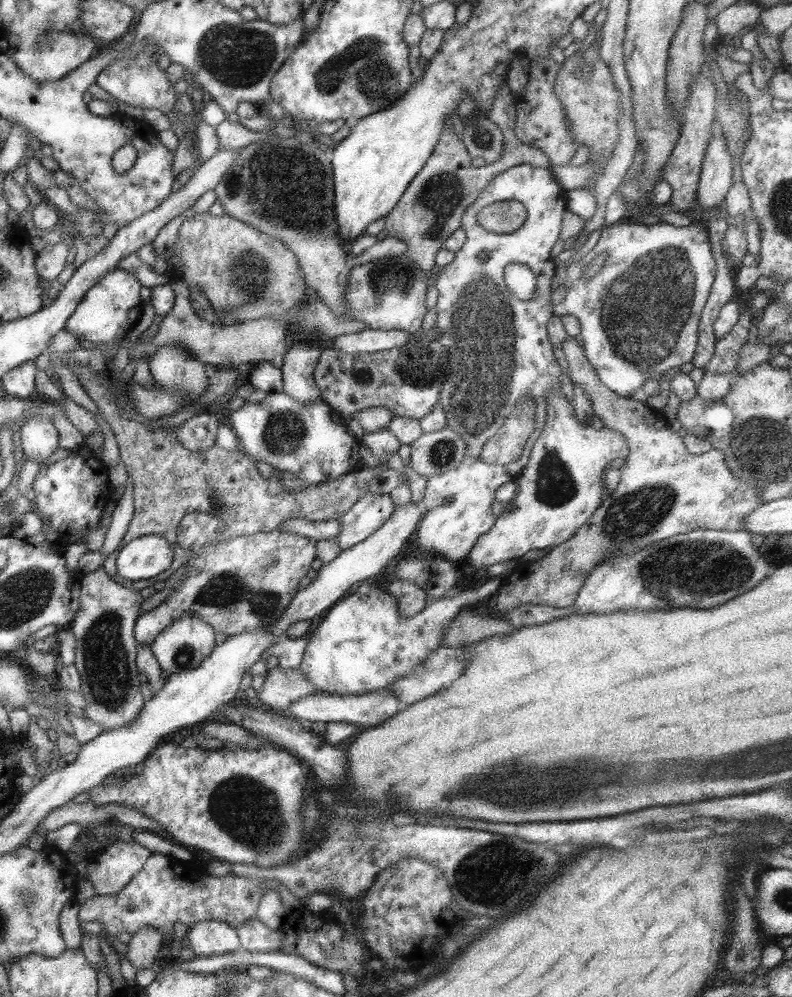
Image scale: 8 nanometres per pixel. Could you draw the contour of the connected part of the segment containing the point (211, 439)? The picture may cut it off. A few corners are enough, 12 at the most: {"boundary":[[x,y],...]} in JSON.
{"boundary":[[204,412],[175,428],[182,446],[202,452],[215,444],[221,419]]}

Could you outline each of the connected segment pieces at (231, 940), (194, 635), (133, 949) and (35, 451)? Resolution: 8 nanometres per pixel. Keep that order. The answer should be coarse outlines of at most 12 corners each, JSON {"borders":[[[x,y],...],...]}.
{"borders":[[[194,923],[184,943],[198,957],[240,948],[237,929]],[[182,614],[152,642],[165,675],[198,668],[216,632]],[[145,926],[132,935],[125,957],[137,970],[152,968],[162,936]],[[37,414],[18,432],[23,456],[43,462],[59,448],[52,421]]]}

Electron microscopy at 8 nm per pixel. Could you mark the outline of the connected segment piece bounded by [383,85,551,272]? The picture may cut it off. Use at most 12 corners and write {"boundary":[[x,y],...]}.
{"boundary":[[504,85],[486,116],[504,137],[497,163],[473,166],[444,125],[432,156],[383,217],[422,272],[494,176],[551,166],[515,135]]}

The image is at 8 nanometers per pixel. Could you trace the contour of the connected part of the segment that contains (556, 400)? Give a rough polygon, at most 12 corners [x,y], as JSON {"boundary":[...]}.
{"boundary":[[562,392],[506,512],[467,557],[487,569],[570,540],[626,439]]}

